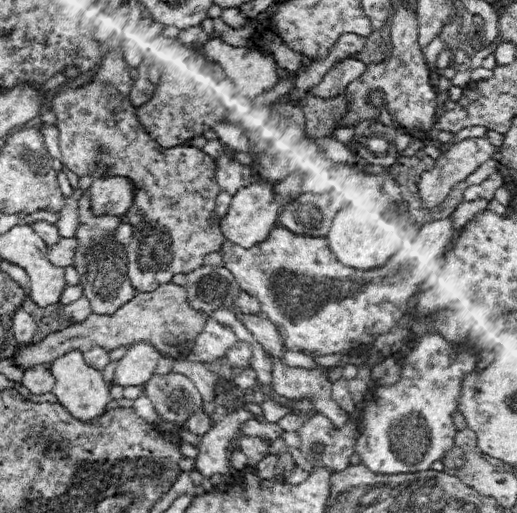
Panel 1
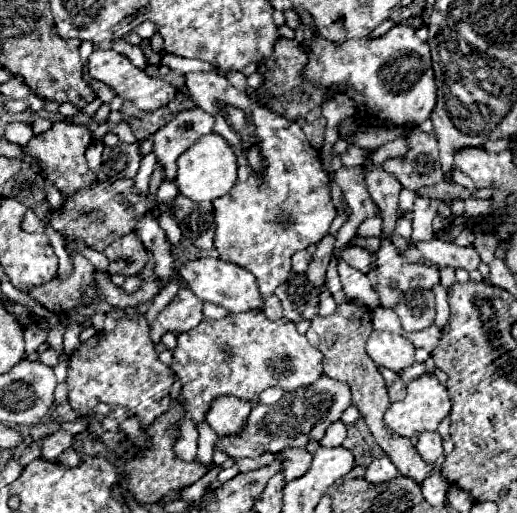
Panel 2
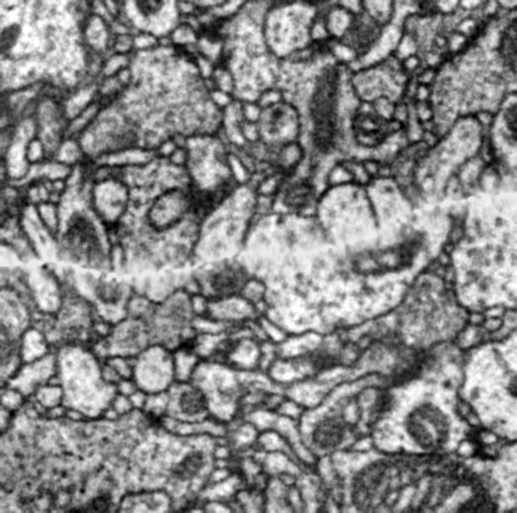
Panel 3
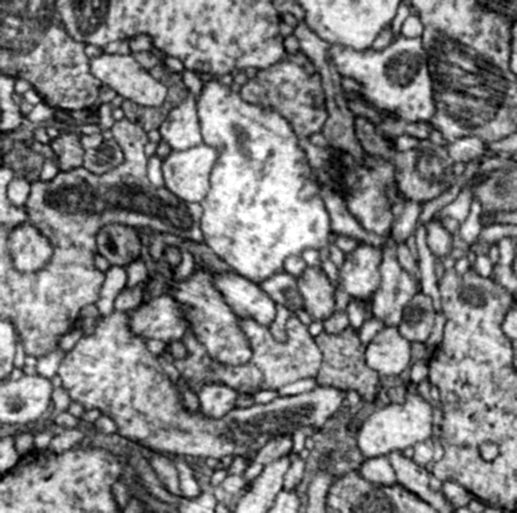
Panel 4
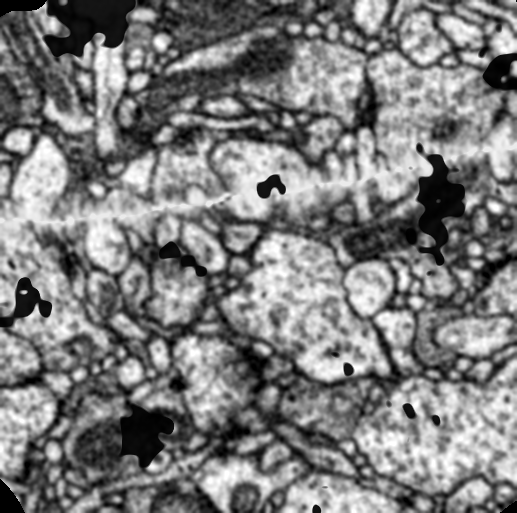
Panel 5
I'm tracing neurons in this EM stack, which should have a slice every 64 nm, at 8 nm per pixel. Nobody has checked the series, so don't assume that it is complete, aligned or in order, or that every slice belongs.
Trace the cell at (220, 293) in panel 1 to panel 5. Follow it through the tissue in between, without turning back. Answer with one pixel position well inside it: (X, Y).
(236, 237)

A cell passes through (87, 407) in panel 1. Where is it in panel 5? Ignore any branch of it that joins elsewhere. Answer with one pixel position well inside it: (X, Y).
(42, 177)

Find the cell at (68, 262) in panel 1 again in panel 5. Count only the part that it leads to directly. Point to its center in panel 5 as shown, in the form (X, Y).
(82, 79)

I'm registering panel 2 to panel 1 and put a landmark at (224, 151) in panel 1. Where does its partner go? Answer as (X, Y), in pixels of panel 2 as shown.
(168, 322)

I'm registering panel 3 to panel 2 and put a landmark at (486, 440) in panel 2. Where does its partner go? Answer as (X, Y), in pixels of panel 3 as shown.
(48, 453)

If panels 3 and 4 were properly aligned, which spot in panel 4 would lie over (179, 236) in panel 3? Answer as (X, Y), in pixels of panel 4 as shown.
(254, 333)

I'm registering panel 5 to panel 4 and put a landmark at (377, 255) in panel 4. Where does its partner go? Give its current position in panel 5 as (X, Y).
(169, 322)

